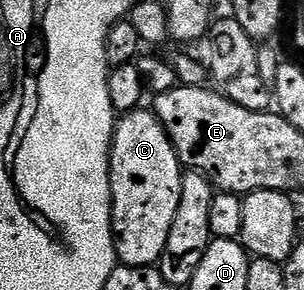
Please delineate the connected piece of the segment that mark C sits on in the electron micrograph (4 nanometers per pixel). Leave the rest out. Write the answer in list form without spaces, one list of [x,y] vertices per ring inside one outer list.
[[[139,109],[137,111],[127,111],[117,120],[114,129],[114,141],[110,144],[110,202],[112,204],[112,214],[110,225],[114,229],[114,254],[119,264],[127,267],[154,267],[164,253],[164,245],[168,245],[168,229],[172,229],[172,217],[176,217],[176,205],[180,205],[180,189],[182,188],[182,177],[184,168],[178,159],[176,149],[164,129],[164,125],[150,109]]]

